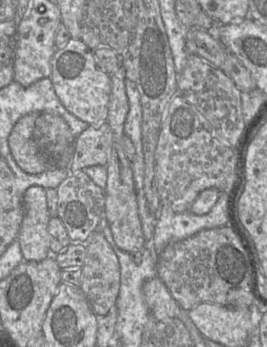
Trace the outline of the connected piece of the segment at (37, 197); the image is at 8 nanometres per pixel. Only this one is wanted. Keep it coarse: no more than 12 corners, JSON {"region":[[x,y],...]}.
{"region":[[31,186],[22,198],[16,239],[25,262],[55,256],[46,192]]}

